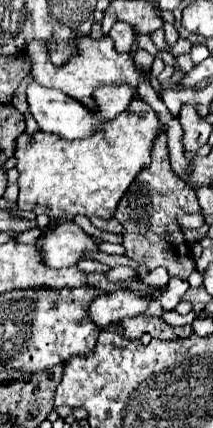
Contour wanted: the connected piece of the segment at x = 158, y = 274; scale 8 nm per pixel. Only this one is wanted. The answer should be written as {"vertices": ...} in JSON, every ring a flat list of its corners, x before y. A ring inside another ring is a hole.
{"vertices":[[155,268,155,270,151,270,151,272,143,278,143,282,149,284,149,286,153,286,153,288,165,288,167,282,169,282,169,274,167,274,165,268]]}

